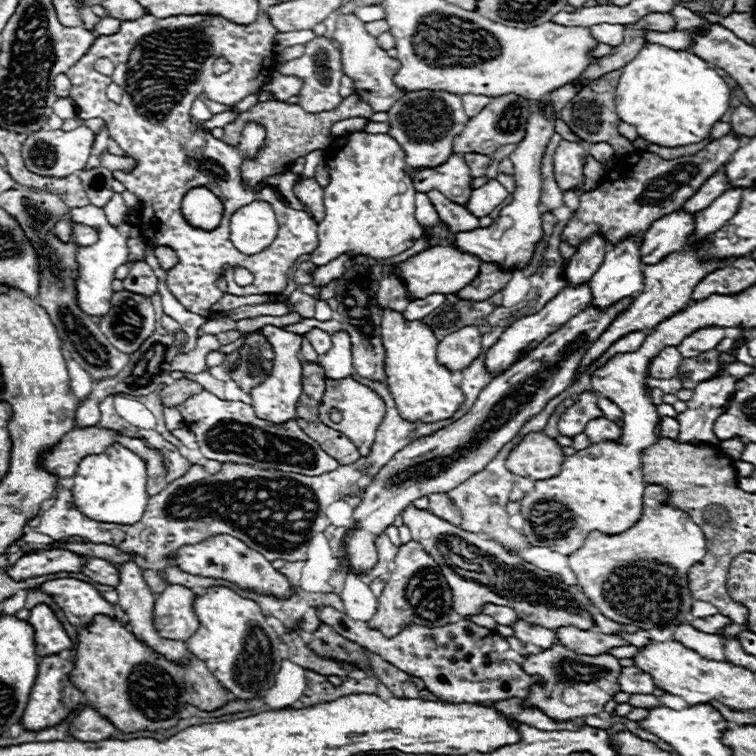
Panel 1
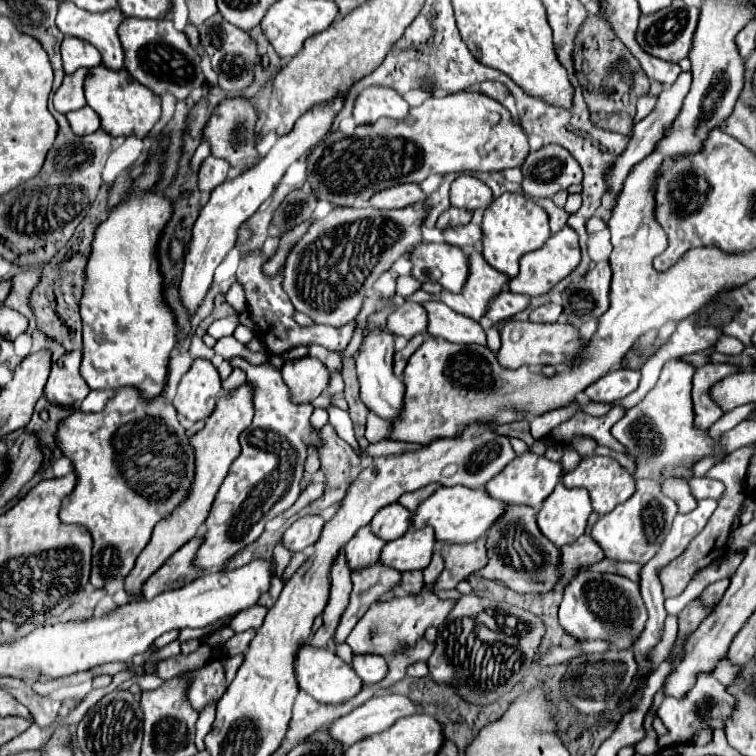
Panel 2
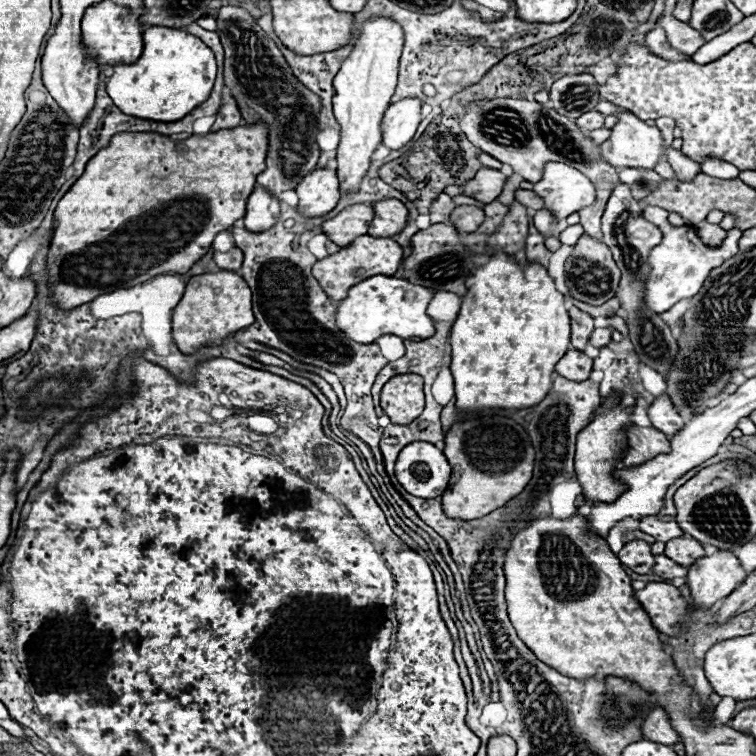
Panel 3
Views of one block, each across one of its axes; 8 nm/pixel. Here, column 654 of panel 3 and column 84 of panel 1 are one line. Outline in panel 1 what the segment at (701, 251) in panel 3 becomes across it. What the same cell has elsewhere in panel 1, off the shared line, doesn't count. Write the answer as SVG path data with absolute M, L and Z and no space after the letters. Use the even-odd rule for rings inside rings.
M92 204L74 208L70 210L62 220L58 220L52 228L52 232L62 240L70 242L72 240L72 226L74 224L86 224L98 232L98 242L92 246L82 246L76 252L76 262L78 262L78 278L76 278L76 292L78 292L78 306L90 314L90 316L102 316L110 310L110 296L112 296L112 280L114 280L114 270L120 264L128 262L128 246L126 240L130 236L128 224L122 224L120 228L112 228L106 220L106 214L102 208L96 208Z

